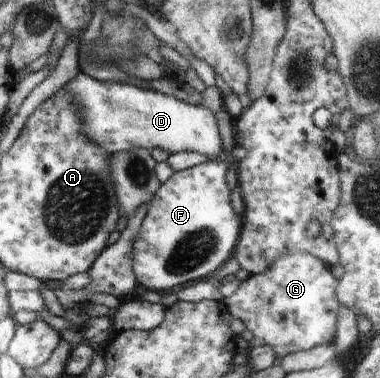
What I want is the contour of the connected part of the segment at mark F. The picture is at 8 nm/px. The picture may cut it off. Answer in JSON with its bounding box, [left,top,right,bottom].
[132,160,242,292]

